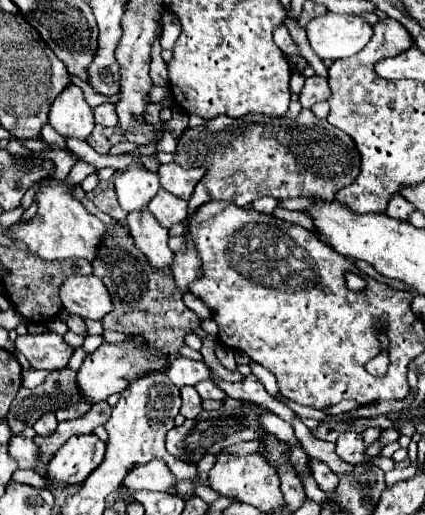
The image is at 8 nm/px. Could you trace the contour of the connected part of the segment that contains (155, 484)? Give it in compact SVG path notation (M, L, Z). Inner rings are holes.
M153 460L149 464L139 464L139 468L131 468L127 472L123 484L131 490L155 490L155 492L171 492L175 486L175 476L169 472L163 460Z

